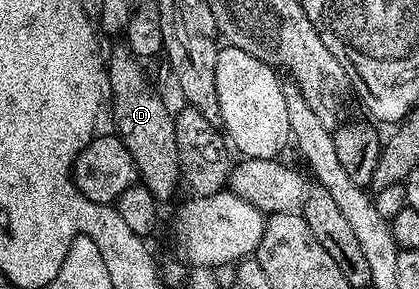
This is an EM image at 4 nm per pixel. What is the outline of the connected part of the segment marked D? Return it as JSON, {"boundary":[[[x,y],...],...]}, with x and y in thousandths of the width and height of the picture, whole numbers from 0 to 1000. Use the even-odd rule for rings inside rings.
{"boundary":[[[286,156],[260,176],[251,218],[251,273],[260,291],[260,370],[274,381],[279,471],[308,522],[317,571],[329,592],[339,644],[368,668],[372,692],[408,689],[432,647],[432,595],[422,543],[422,446],[418,398],[399,356],[360,315],[360,287],[341,249],[344,225],[301,159]],[[267,329],[267,343],[265,343]]]}

